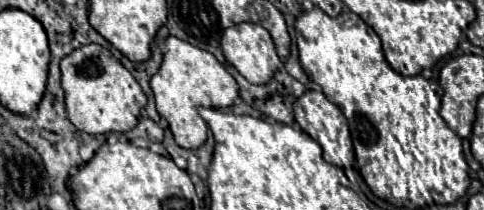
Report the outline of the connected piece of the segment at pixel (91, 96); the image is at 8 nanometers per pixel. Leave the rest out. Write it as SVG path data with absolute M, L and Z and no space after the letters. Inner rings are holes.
M83 45L61 59L61 85L65 91L65 105L69 121L90 135L125 133L137 125L139 99L141 109L147 105L135 77L101 45Z

